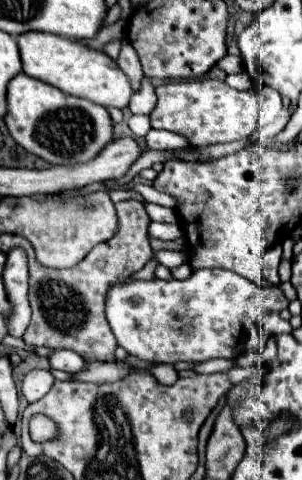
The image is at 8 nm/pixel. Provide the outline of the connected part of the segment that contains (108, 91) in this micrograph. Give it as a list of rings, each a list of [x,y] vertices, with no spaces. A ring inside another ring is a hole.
[[[24,33],[18,35],[18,49],[22,55],[22,71],[26,75],[32,75],[34,79],[40,79],[48,85],[54,85],[68,95],[84,97],[102,107],[118,109],[126,107],[132,97],[128,77],[116,65],[116,61],[110,59],[104,51],[88,49],[82,41],[74,41],[52,33]]]

